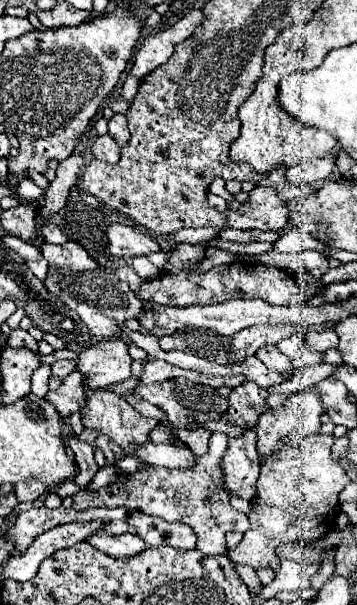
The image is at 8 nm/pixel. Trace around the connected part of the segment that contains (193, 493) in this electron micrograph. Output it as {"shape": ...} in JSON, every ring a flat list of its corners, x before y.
{"shape":[[214,433,208,443,208,453,202,457,196,457,190,469,166,469,166,467,146,465,136,473,130,473,126,481,110,483,92,495,78,491,74,495,74,507,76,509,94,509,94,507,114,509,116,505,124,505,128,509,138,509,146,515,168,519,172,523,184,523,192,527,194,533,198,535,198,549,204,551,204,555,210,555,210,557,222,555,228,551,226,539,224,539,228,531,244,533,250,529,246,513,232,509,228,493,220,487,220,479,222,479,220,459,224,457,226,445,228,445,228,435]]}

